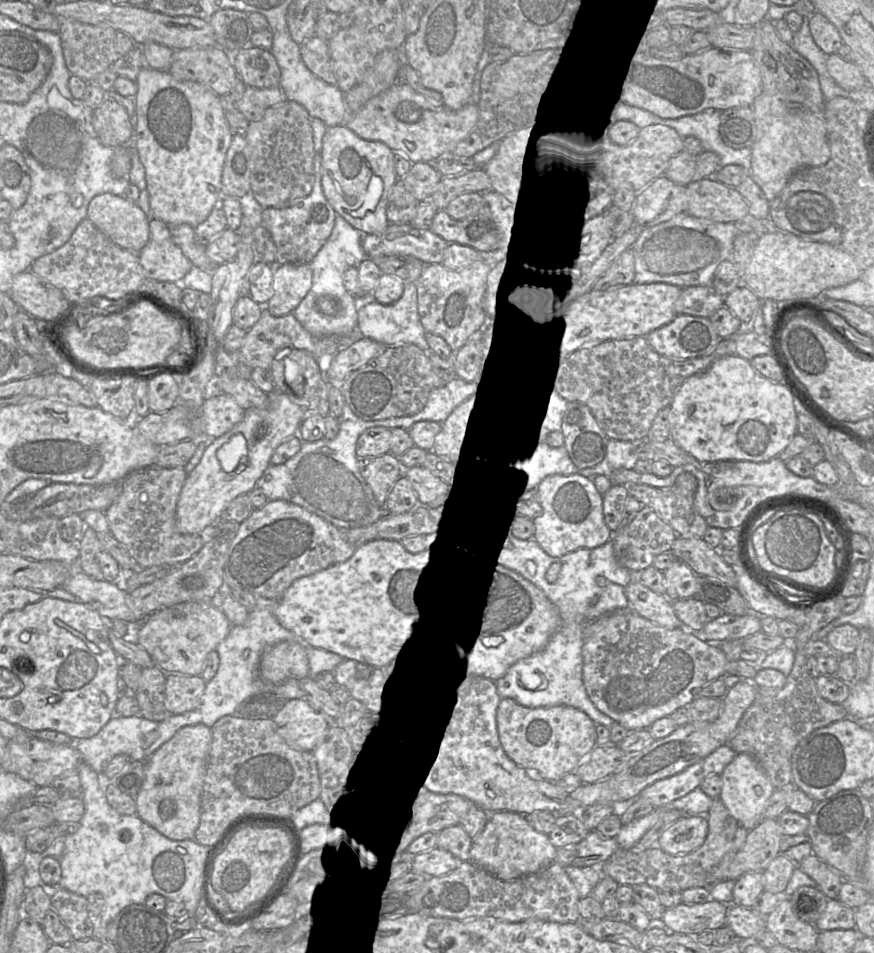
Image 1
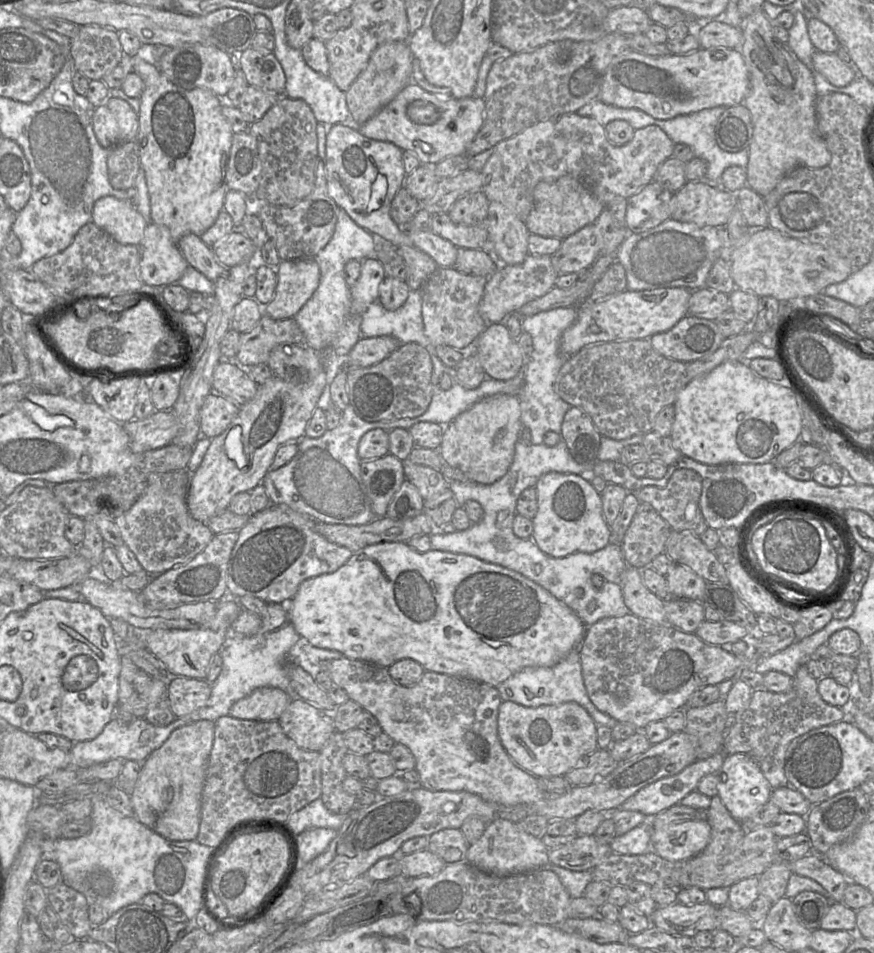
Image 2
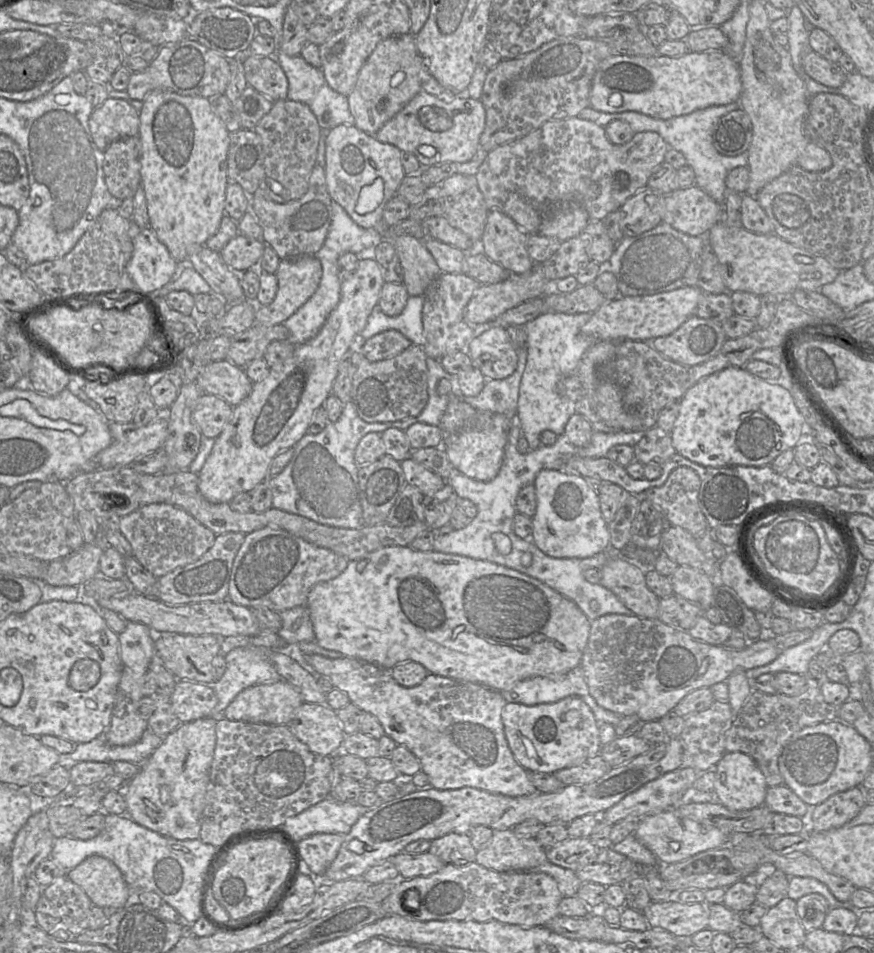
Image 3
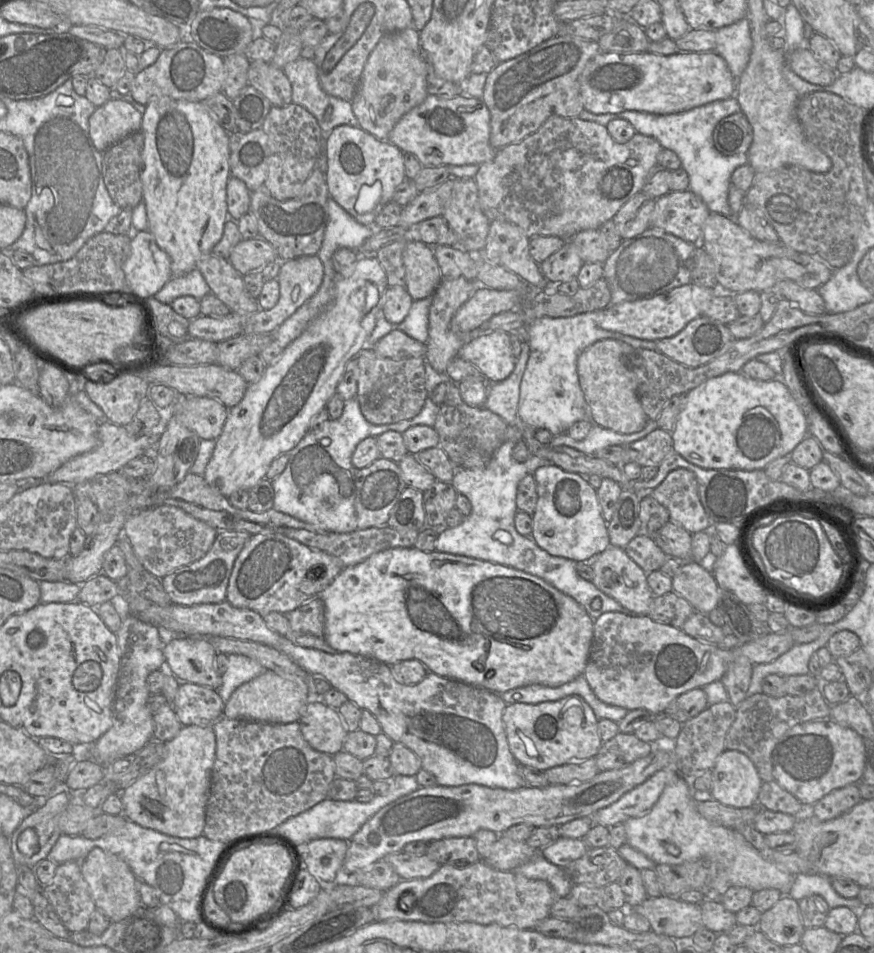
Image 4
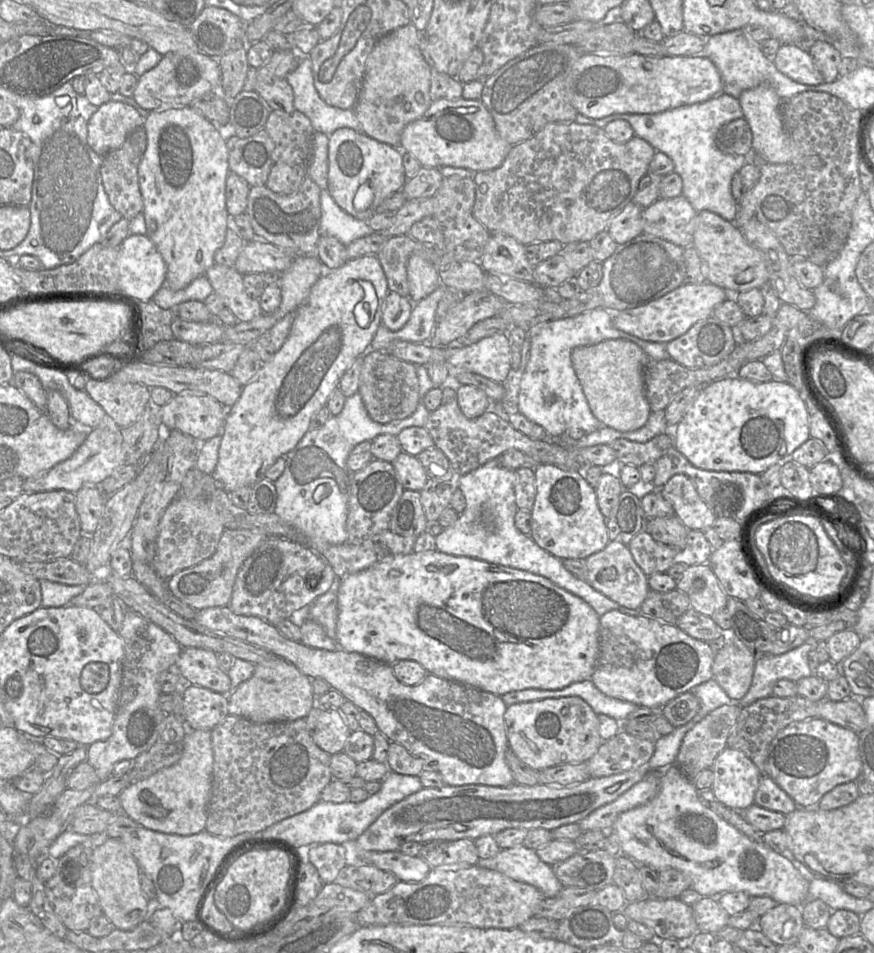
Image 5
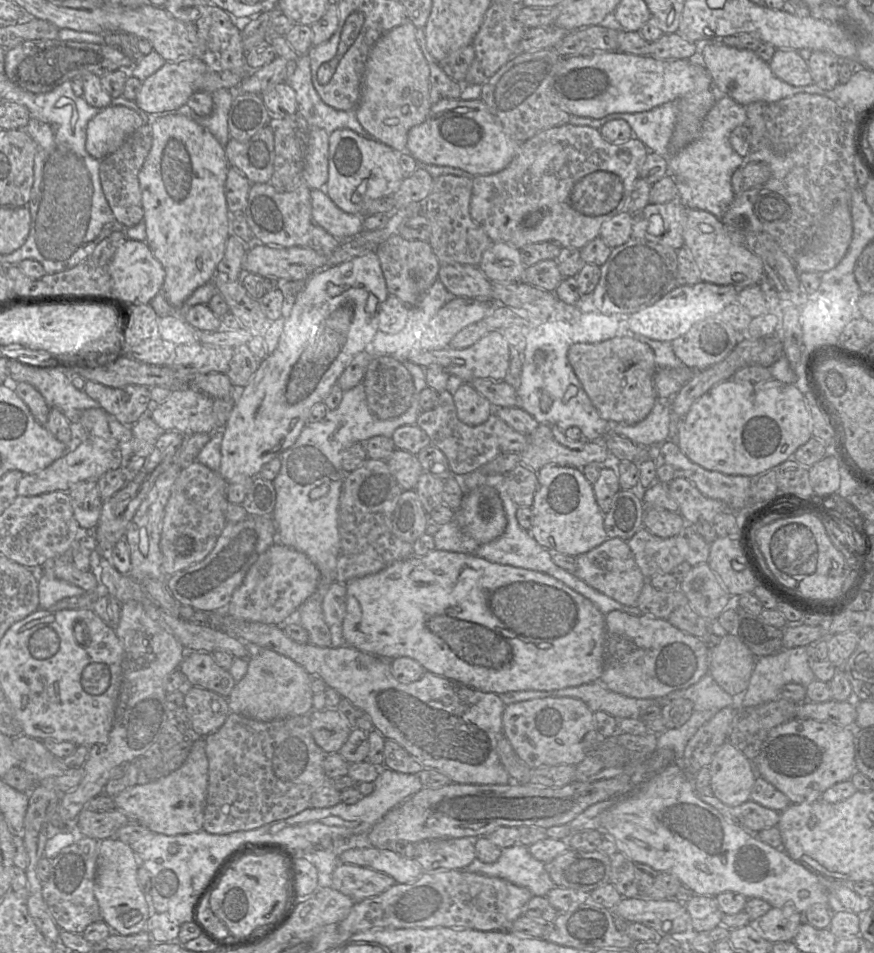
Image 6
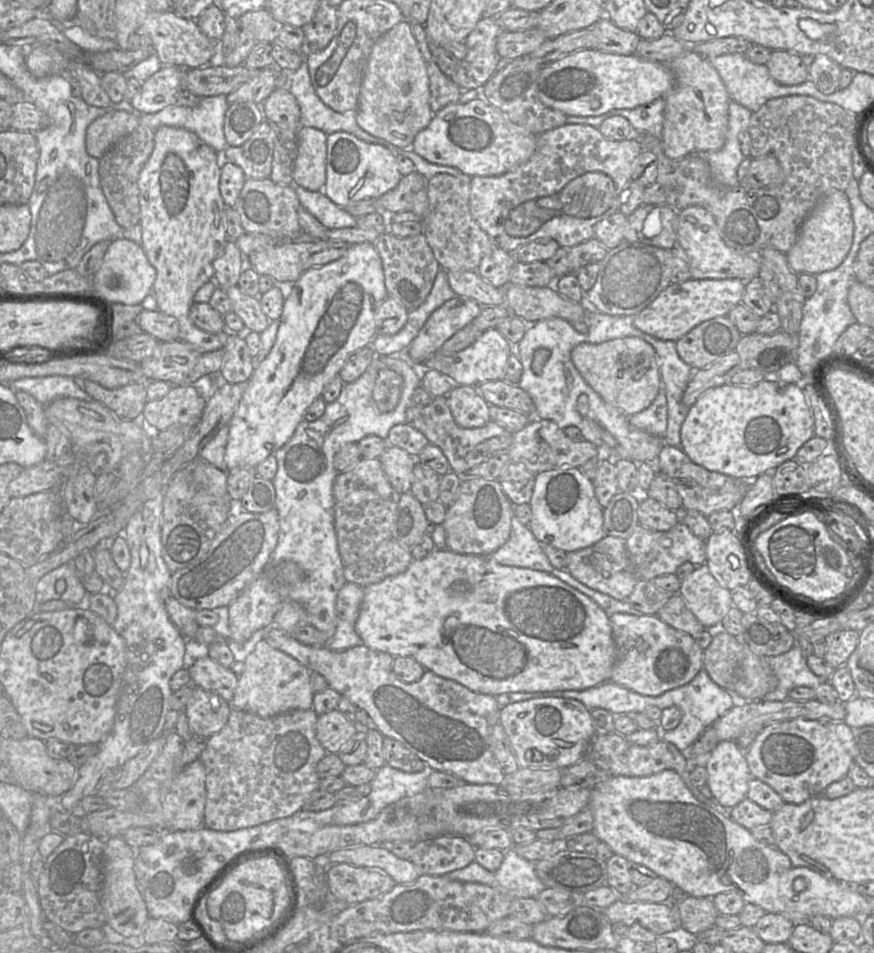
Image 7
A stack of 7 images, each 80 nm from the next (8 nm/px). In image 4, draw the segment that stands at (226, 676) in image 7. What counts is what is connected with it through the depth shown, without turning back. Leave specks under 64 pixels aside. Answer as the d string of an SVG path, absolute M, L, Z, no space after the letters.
M176 636L164 646L167 671L183 682L218 689L222 676L215 667L217 650L208 637Z

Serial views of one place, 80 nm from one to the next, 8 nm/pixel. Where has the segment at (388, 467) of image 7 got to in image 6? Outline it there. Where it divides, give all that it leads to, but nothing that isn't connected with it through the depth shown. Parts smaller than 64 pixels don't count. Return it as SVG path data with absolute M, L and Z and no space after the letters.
M396 448L385 461L403 491L415 489L423 472L416 455Z

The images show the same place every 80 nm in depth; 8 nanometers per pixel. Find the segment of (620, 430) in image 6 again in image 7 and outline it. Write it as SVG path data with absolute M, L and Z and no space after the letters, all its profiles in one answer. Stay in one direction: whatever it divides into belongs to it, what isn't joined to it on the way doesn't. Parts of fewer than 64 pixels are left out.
M662 381L659 392L651 405L629 416L629 423L651 435L664 438L667 429L667 398Z

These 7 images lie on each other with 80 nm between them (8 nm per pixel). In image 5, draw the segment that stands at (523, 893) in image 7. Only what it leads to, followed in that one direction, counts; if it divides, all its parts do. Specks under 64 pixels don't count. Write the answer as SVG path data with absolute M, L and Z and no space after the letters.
M523 845L501 849L493 858L479 858L477 865L532 885L542 892L545 898L556 897L563 889L553 867L543 862L535 850Z

